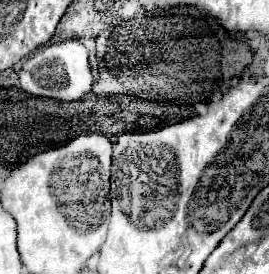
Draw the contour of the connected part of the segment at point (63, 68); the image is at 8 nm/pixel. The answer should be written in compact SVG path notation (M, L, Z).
M74 39L38 49L24 61L18 77L20 75L34 75L34 93L28 93L28 95L52 97L60 101L82 99L86 93L90 93L90 87L94 81L90 73L90 65L88 65L88 49Z

